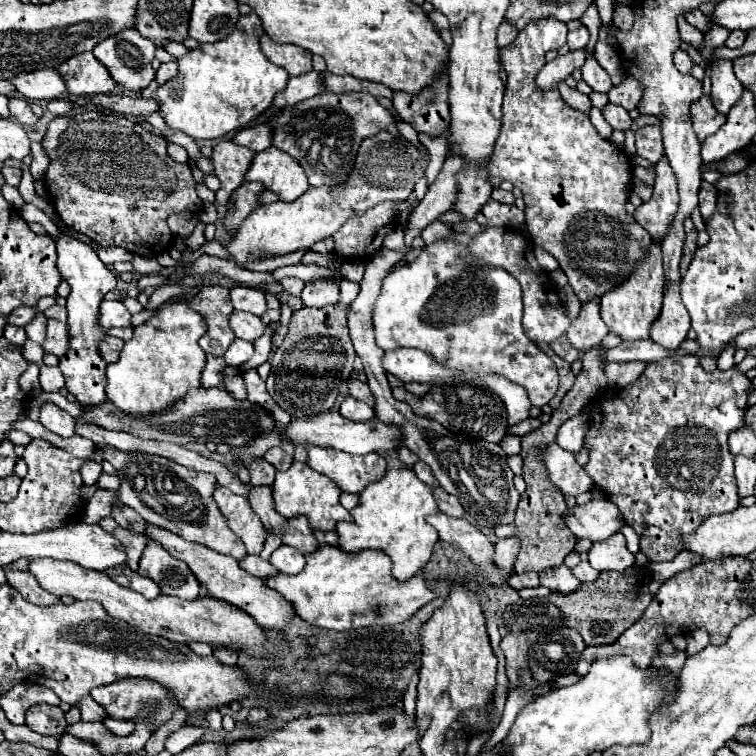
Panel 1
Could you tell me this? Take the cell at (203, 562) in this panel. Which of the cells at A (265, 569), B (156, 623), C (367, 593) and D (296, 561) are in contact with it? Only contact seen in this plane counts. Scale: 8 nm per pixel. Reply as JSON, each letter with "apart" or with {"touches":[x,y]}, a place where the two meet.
{"A":{"touches":[248,571]},"B":{"touches":[235,606]},"C":{"touches":[280,594]},"D":"apart"}

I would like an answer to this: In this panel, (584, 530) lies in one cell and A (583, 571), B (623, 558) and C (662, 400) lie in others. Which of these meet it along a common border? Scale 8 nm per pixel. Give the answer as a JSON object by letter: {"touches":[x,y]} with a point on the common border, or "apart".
{"A":"apart","B":{"touches":[607,538]},"C":{"touches":[617,507]}}

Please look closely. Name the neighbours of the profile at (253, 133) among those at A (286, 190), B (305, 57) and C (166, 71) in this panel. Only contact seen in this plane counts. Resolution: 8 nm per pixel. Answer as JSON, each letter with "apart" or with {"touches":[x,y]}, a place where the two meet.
{"A":{"touches":[264,149]},"B":"apart","C":"apart"}

